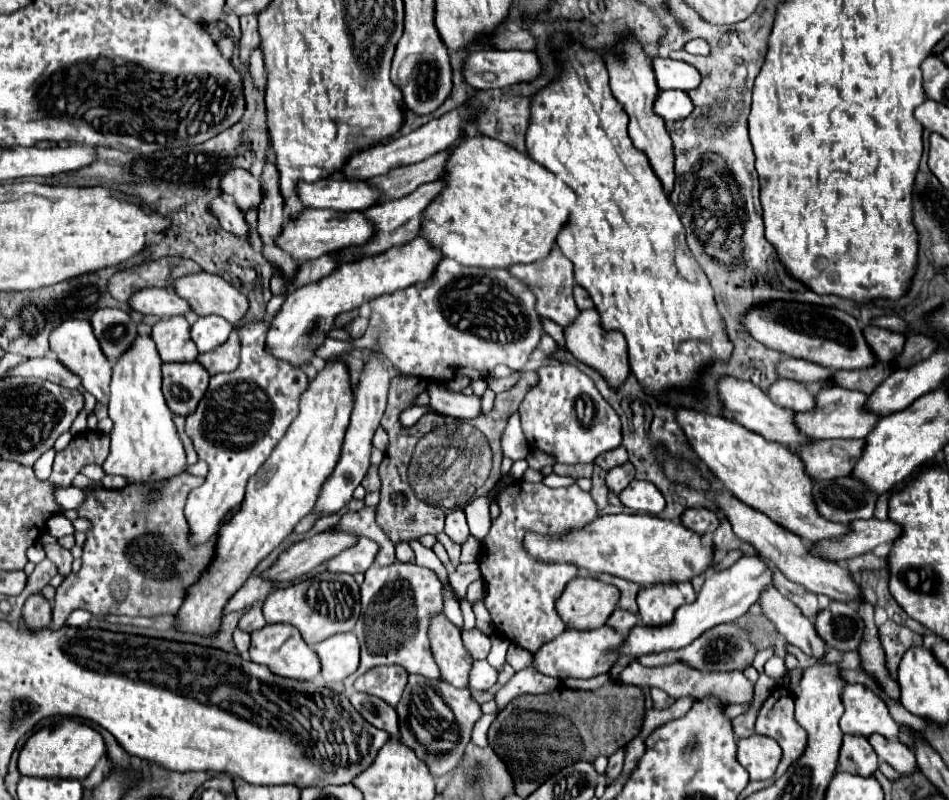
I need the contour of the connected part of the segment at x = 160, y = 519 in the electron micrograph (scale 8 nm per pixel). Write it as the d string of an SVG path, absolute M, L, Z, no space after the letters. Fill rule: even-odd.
M181 473L163 485L163 493L155 501L149 501L149 495L145 495L147 489L137 485L123 489L85 489L85 501L77 507L77 513L91 523L91 529L83 545L79 573L69 575L57 587L51 629L63 627L75 609L85 609L93 615L175 615L187 587L199 579L201 571L213 559L213 547L189 547L189 525L183 515L189 491L203 481L191 473ZM173 537L179 537L179 545L175 545Z

